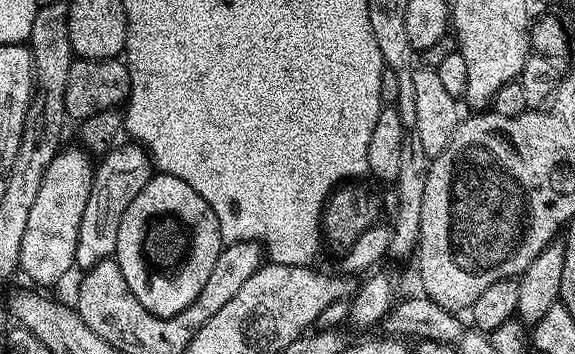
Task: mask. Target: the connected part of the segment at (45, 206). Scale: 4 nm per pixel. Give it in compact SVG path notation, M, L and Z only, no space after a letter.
M61 147L54 162L46 166L46 175L34 197L34 206L30 206L26 234L22 234L19 271L25 272L36 284L52 284L62 279L68 271L73 271L76 263L78 230L82 214L86 214L86 198L90 198L94 171L93 157L80 148Z

